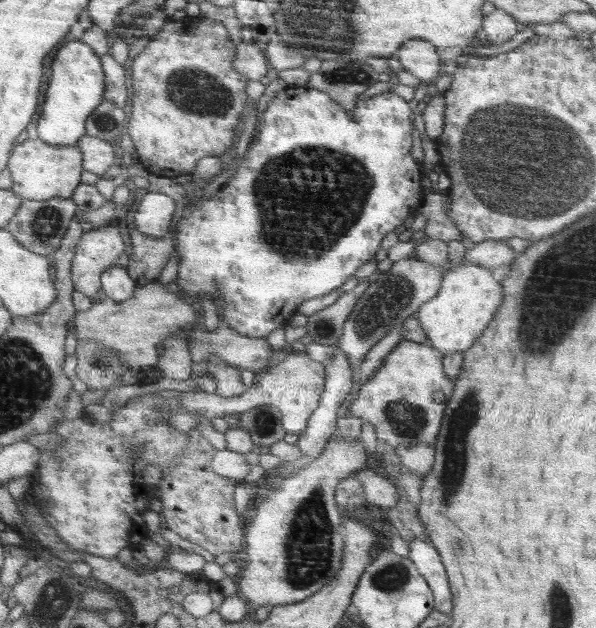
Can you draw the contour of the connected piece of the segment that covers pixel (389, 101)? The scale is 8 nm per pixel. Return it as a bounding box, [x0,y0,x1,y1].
[134,84,425,338]

